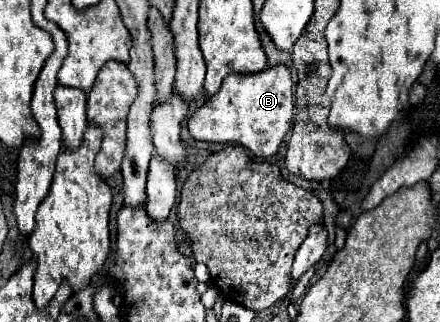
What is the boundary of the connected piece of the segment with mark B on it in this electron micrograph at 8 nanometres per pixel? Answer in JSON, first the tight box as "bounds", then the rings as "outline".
{"bounds":[189,65,293,157],"outline":[[[275,65],[255,75],[227,75],[219,93],[209,97],[207,103],[189,117],[189,133],[199,141],[235,143],[257,157],[271,157],[291,127],[293,109],[293,79],[289,67]]]}

